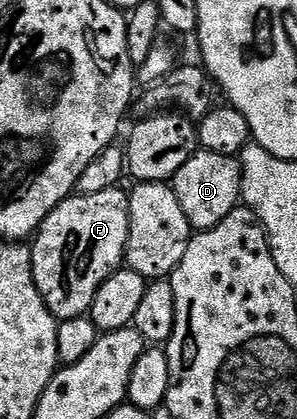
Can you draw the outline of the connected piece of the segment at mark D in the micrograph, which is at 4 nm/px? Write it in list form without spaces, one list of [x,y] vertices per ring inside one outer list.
[[[205,150],[195,151],[188,162],[176,170],[172,187],[191,229],[198,232],[208,230],[224,222],[224,218],[228,218],[228,214],[239,207],[242,198],[242,166],[239,157],[212,154]]]

